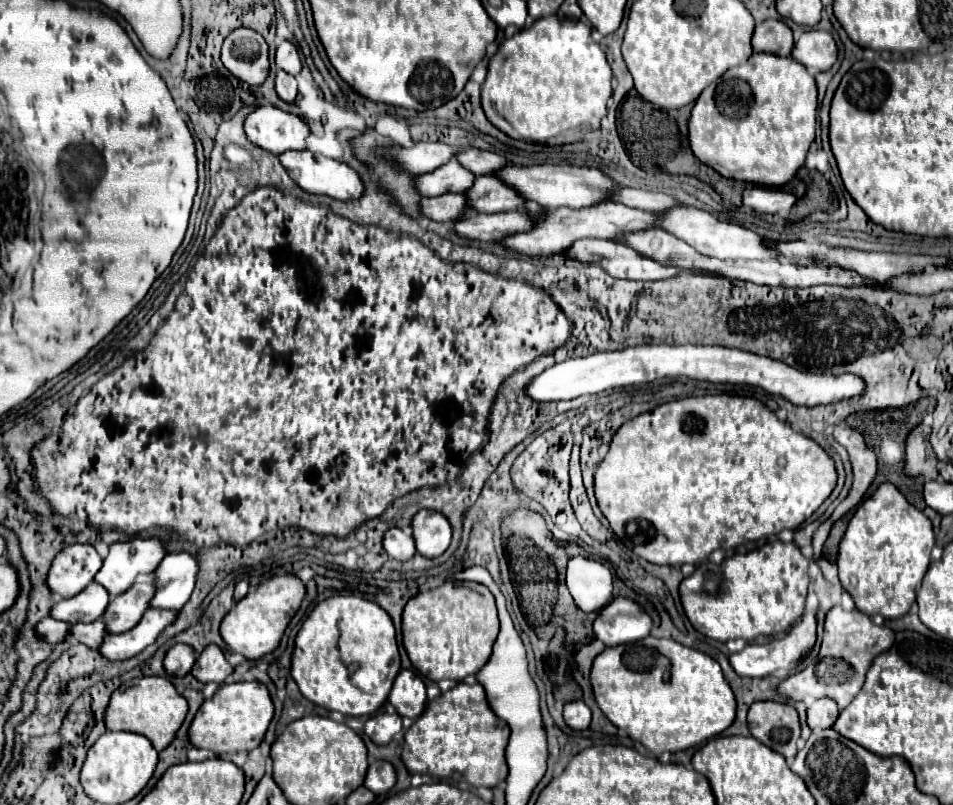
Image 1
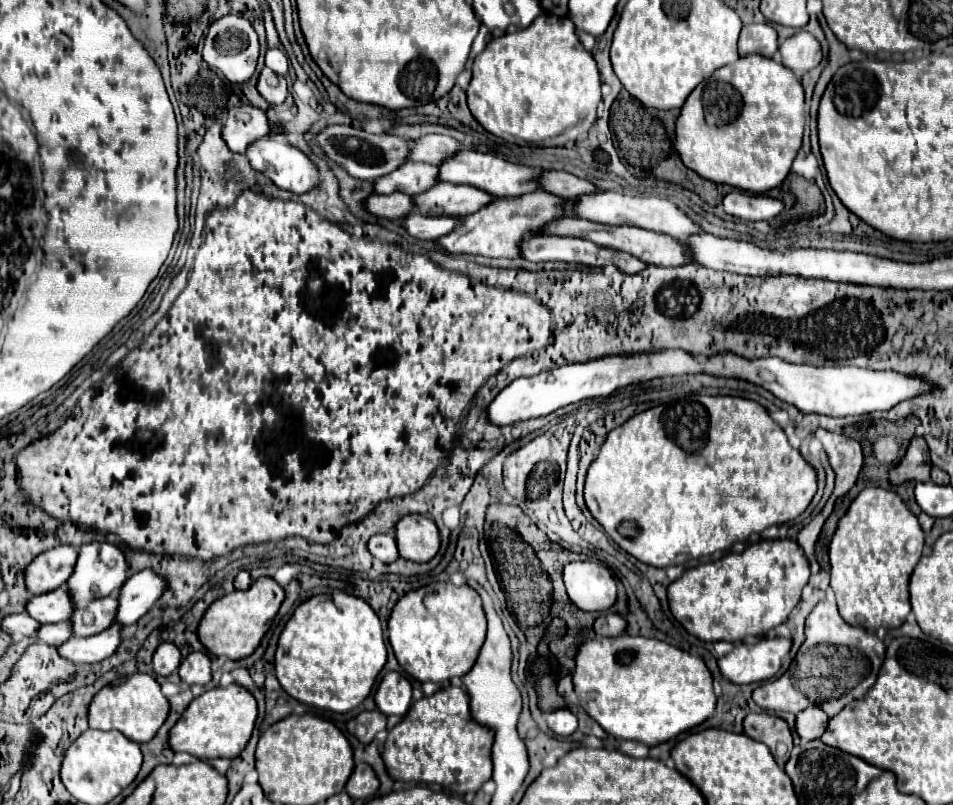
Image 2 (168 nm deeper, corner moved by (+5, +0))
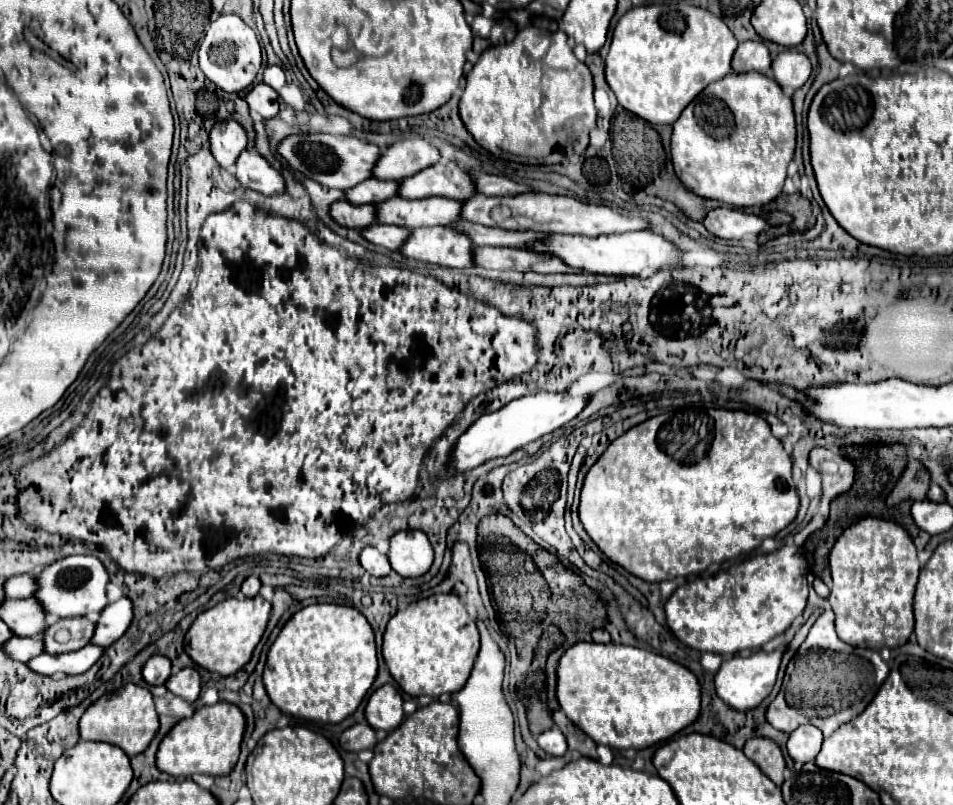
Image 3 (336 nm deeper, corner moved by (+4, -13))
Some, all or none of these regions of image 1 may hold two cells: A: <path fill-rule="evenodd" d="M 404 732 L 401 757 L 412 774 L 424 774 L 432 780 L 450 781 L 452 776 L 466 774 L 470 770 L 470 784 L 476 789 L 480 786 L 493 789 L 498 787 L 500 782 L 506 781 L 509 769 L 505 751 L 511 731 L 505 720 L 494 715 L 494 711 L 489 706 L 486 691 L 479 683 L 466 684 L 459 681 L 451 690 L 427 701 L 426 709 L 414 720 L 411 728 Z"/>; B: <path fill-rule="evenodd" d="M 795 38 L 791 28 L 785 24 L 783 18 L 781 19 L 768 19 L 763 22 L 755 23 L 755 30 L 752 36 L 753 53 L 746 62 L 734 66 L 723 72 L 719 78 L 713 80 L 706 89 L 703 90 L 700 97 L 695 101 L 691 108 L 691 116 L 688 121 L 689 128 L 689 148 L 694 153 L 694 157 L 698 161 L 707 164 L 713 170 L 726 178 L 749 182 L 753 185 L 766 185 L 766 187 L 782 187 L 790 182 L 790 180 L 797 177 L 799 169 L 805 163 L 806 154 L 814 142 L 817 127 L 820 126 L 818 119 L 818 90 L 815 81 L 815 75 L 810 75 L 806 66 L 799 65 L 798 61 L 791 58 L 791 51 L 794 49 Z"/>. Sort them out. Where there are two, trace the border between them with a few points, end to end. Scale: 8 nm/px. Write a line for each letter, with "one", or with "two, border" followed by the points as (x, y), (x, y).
A: one
B: two, border (753, 51), (766, 51), (790, 57)

